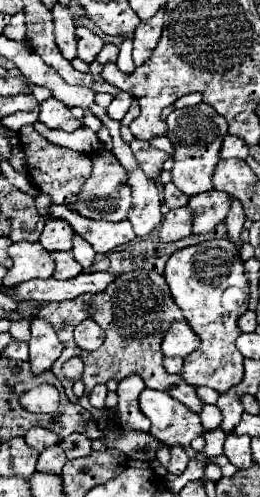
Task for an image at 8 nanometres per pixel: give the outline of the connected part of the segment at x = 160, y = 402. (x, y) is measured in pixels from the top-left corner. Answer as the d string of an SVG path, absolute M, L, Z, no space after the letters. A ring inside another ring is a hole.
M143 389L141 397L139 397L139 407L141 411L145 413L145 417L149 417L151 421L151 435L155 435L161 443L169 445L169 447L183 447L185 453L189 455L189 459L199 459L199 461L205 461L207 463L218 464L222 471L223 477L232 477L238 470L225 455L220 455L214 458L207 458L201 451L195 451L191 449L191 441L199 435L203 435L203 425L201 425L201 419L199 415L195 415L195 411L187 409L187 405L179 403L177 399L171 399L169 391L155 391L155 389Z

